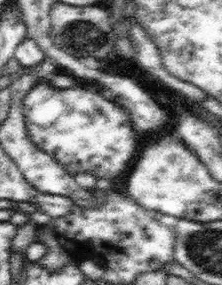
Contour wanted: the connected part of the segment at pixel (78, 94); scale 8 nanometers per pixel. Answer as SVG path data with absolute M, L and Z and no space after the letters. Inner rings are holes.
M38 81L26 93L22 101L22 115L26 124L26 141L41 147L54 157L67 171L75 177L77 172L90 172L100 185L106 184L120 176L122 171L133 167L137 157L137 146L143 140L132 128L129 113L113 101L102 97L92 87L58 88L49 81Z

